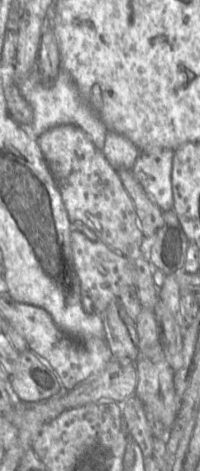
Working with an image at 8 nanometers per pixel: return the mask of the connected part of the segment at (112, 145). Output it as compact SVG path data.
M108 129L102 152L111 167L118 171L132 170L140 150L124 135Z

